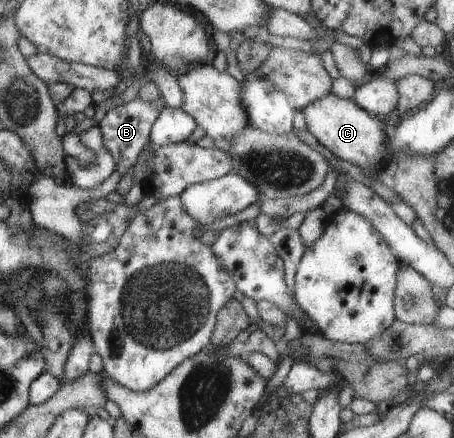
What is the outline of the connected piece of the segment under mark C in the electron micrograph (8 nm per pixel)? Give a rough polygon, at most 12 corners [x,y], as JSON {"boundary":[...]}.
{"boundary":[[331,92],[301,109],[334,156],[383,181],[385,124]]}

